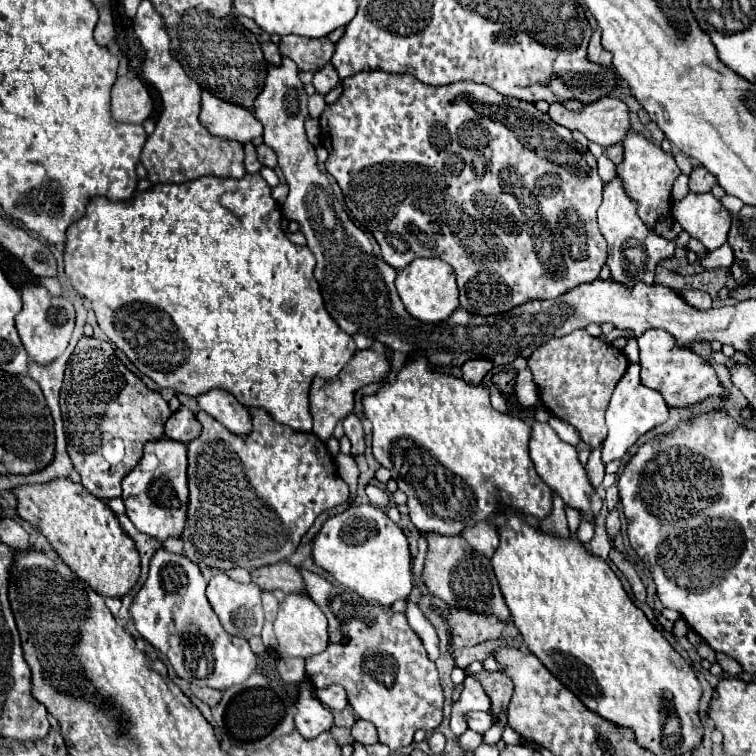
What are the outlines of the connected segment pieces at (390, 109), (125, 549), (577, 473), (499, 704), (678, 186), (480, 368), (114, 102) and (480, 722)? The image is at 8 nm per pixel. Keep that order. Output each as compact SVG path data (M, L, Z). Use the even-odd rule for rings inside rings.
M359 72L343 80L343 94L333 104L325 106L319 122L321 144L329 150L325 168L341 186L345 194L345 204L351 210L351 214L379 242L383 260L391 264L395 270L405 268L415 258L433 256L445 260L453 266L453 272L457 276L461 308L483 316L503 314L527 300L555 298L579 284L599 278L599 272L607 258L607 242L603 242L603 236L595 220L603 192L603 182L597 174L597 160L589 150L583 150L573 140L573 134L567 128L555 124L549 118L549 114L539 112L531 102L501 96L493 88L471 80L459 80L455 84L445 86L429 86L419 82L411 74Z
M55 480L51 484L33 484L15 490L19 516L35 526L59 554L59 558L95 592L109 598L125 596L141 576L141 560L133 540L119 526L115 512L89 494L81 484Z
M533 422L533 434L531 434L531 442L529 442L529 450L531 450L531 460L535 464L537 474L541 476L541 480L557 494L563 498L563 502L569 508L579 510L581 518L587 522L595 522L595 516L599 514L603 500L599 498L599 494L593 490L585 468L581 466L581 462L577 460L577 450L575 446L563 442L557 432L549 426L549 424L541 424L541 422Z
M494 672L494 673L479 673L475 676L483 686L487 696L491 698L491 714L497 716L501 710L507 708L509 700L511 700L511 694L513 694L513 682L511 678L504 674L503 672Z
M681 174L673 184L672 188L672 198L674 201L682 200L686 194L689 192L689 177Z
M467 360L463 366L461 366L461 378L467 382L467 384L481 384L483 376L493 368L493 364L489 360Z
M119 78L111 92L111 112L119 122L141 124L153 112L153 100L139 78Z
M469 712L465 714L467 726L479 734L485 734L493 726L493 718L489 712Z

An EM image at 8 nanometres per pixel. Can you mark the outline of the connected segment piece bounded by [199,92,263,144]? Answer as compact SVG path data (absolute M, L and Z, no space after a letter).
M209 92L201 94L199 122L215 136L223 136L237 142L251 142L263 134L263 126L247 108L227 104Z

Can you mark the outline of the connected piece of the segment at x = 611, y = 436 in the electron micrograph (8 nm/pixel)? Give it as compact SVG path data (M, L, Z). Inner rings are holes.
M629 363L627 374L623 380L617 384L609 406L605 413L605 422L608 428L608 434L605 442L601 444L603 452L603 462L611 462L615 458L623 458L625 452L637 442L637 440L647 431L667 422L669 420L669 406L665 404L663 396L651 388L645 388L640 380L640 364ZM647 394L647 396L645 396Z

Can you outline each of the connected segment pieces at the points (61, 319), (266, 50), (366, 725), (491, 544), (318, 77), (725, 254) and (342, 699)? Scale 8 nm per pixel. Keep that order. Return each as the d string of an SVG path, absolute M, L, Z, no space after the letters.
M43 284L23 286L21 296L23 296L23 308L15 316L15 324L17 324L17 332L21 336L21 342L27 348L31 360L35 360L39 364L49 364L55 358L59 358L69 344L69 338L71 338L71 332L75 326L75 308L69 302L69 298L51 296Z
M263 34L263 54L265 54L265 60L269 64L281 64L281 54L279 54L279 48L269 40L269 34Z
M357 720L351 728L351 734L355 738L355 742L367 746L367 744L375 744L379 742L379 736L377 736L377 730L371 722L365 722L365 720Z
M477 524L475 528L467 528L461 534L477 552L483 552L487 558L493 556L495 548L499 546L499 534L495 524Z
M329 62L321 70L317 70L313 74L313 80L311 80L311 84L315 86L315 90L319 94L327 94L331 88L335 88L337 82L339 82L339 76L337 76L333 64L329 64Z
M723 244L719 250L709 252L700 261L700 265L704 269L725 268L725 266L731 266L731 264L733 264L733 248L729 244Z
M331 684L325 688L317 688L317 690L315 690L315 686L311 686L311 690L317 694L319 702L331 710L343 710L349 704L347 692L339 684Z

